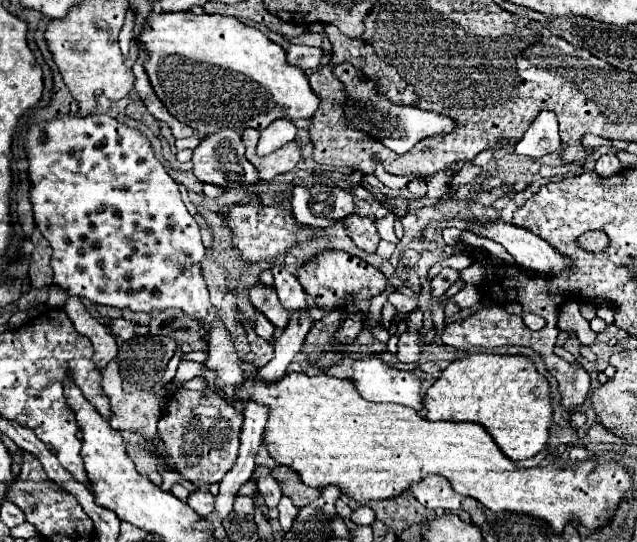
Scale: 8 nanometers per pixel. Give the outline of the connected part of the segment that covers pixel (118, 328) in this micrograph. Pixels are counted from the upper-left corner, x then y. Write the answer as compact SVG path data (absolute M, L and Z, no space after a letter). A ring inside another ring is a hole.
M117 318L117 320L111 320L109 322L109 330L115 338L119 340L129 340L135 336L135 322L127 322L125 318Z

